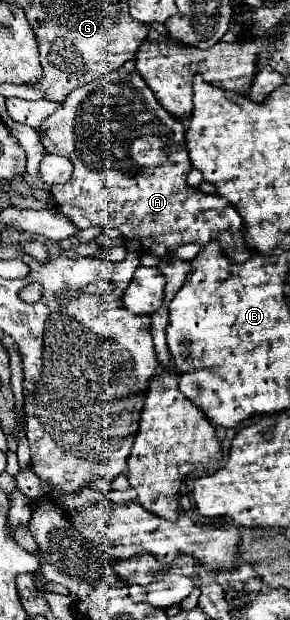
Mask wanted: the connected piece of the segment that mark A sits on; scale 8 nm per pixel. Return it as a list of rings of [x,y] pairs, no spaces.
[[[118,68],[72,90],[62,102],[62,108],[48,116],[38,128],[38,136],[46,152],[60,154],[74,166],[72,178],[66,184],[50,188],[56,210],[78,228],[116,228],[124,238],[144,242],[146,252],[158,258],[174,252],[182,244],[194,242],[206,246],[206,242],[216,240],[220,242],[224,256],[232,258],[230,262],[246,262],[246,258],[250,258],[248,252],[234,252],[234,244],[238,248],[246,248],[242,238],[242,218],[238,212],[222,196],[202,194],[186,184],[190,158],[186,154],[184,134],[186,124],[170,116],[158,104],[152,90],[136,70],[128,72],[126,68]]]

